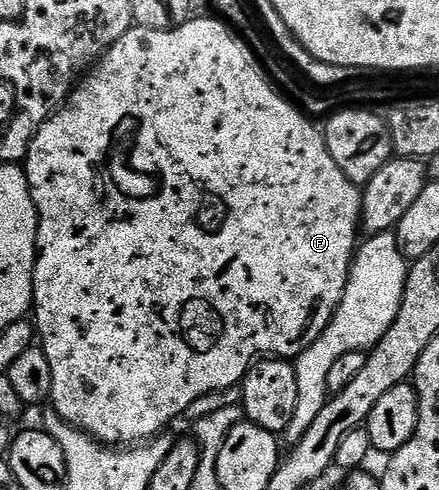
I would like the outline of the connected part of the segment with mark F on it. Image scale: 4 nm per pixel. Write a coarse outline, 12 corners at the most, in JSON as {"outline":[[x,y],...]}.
{"outline":[[217,17],[41,126],[51,407],[137,445],[327,329],[361,192]]}

